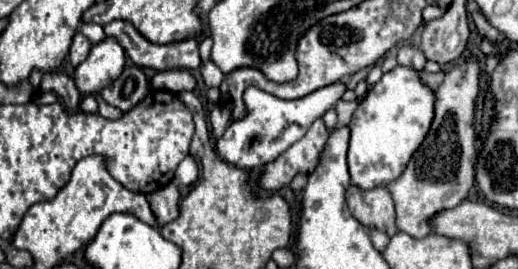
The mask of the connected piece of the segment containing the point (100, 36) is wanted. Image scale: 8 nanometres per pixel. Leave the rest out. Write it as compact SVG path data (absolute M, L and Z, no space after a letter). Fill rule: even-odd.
M84 23L80 31L90 39L90 43L92 43L92 45L96 45L96 43L100 43L100 41L104 41L104 39L106 39L104 27L102 27L102 25L98 25L98 23Z

